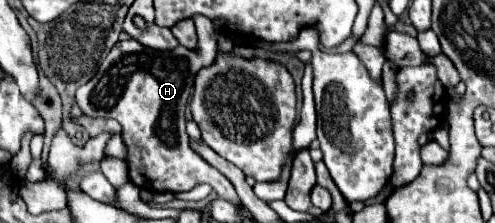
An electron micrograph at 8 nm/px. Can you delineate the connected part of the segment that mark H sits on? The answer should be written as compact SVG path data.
M205 16L193 20L199 32L201 54L187 48L153 50L137 40L121 40L103 60L97 76L75 92L75 102L81 114L89 118L115 118L121 126L121 138L127 146L129 182L151 192L187 192L197 184L209 184L219 198L241 204L233 184L209 166L189 144L185 132L185 108L189 104L195 76L201 68L213 64L217 56L217 30Z

